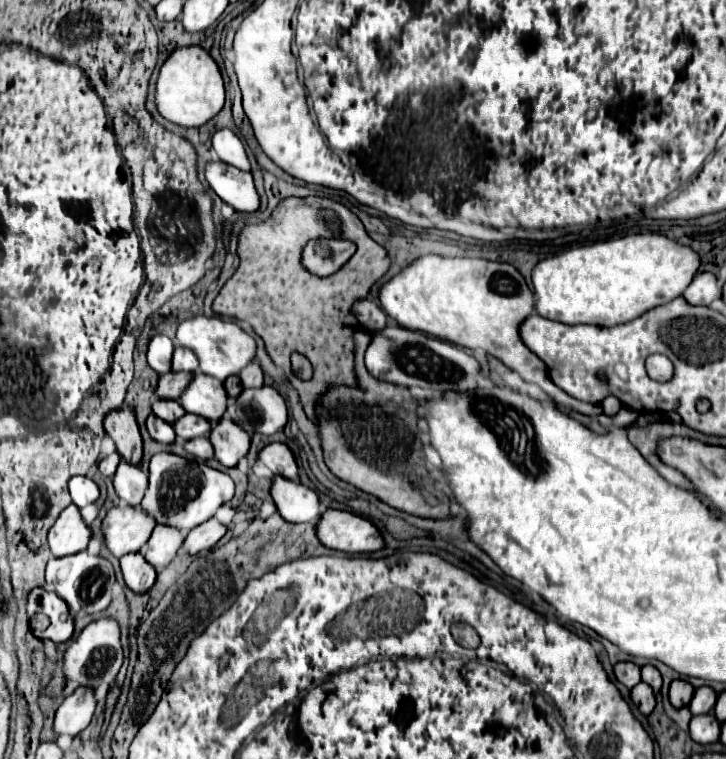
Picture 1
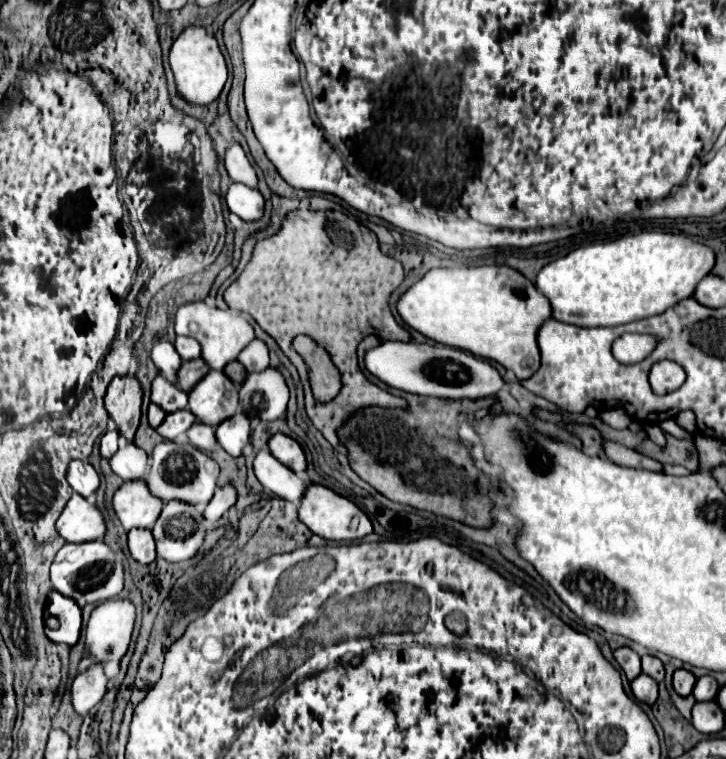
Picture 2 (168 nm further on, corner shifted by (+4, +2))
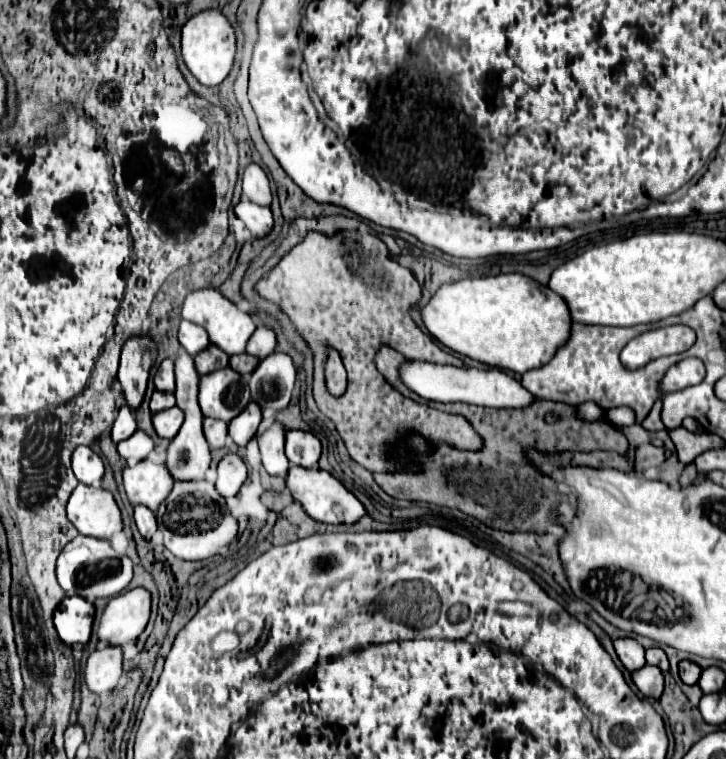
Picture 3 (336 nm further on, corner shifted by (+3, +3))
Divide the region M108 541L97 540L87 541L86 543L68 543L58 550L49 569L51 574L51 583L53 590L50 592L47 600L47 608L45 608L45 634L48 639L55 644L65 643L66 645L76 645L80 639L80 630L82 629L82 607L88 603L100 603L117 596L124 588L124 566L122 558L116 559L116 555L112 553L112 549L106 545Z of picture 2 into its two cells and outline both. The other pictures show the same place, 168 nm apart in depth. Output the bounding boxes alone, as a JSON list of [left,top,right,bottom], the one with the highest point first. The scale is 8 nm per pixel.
[[49,540,124,608],[44,590,82,645]]

